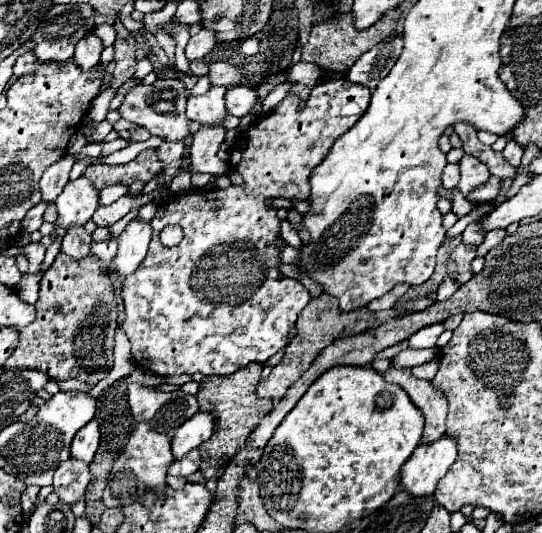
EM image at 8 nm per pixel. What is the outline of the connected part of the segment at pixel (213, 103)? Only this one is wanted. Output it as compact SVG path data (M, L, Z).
M212 86L202 96L190 96L188 106L186 106L186 116L190 120L200 122L200 124L224 122L226 128L238 130L240 128L240 118L228 114L228 110L224 106L224 94L226 94L224 86Z

